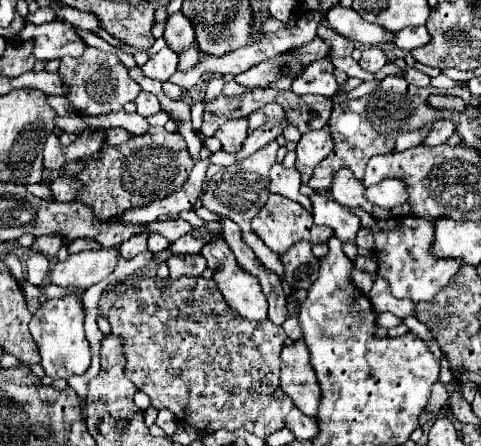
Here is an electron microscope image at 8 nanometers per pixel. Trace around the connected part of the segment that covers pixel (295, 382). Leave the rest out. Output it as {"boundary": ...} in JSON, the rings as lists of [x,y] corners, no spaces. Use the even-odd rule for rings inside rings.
{"boundary":[[[302,339],[282,349],[280,387],[292,397],[292,401],[304,415],[316,417],[316,409],[320,403],[320,387],[316,385],[316,375],[308,361],[308,347]]]}

